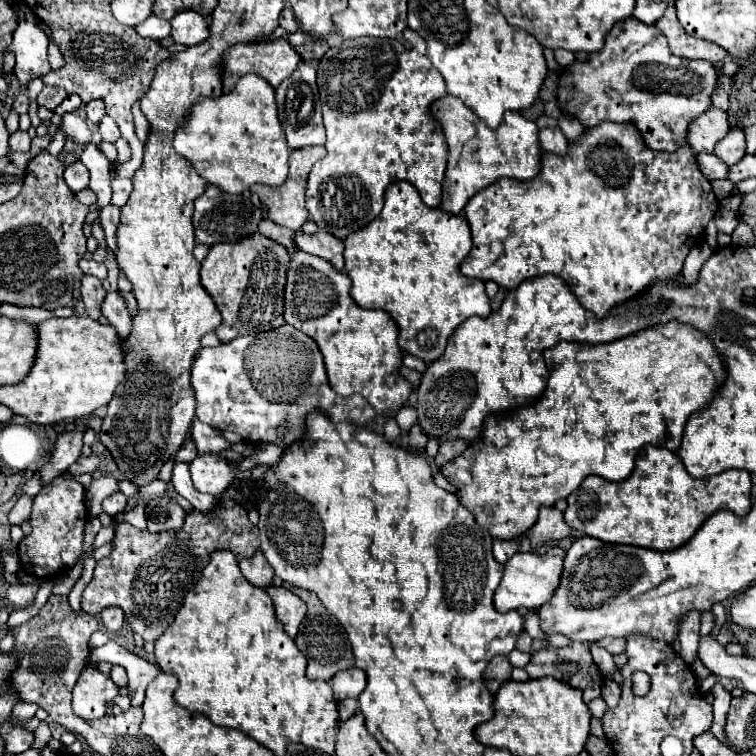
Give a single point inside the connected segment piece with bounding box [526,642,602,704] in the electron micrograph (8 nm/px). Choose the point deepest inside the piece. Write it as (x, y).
(574, 665)

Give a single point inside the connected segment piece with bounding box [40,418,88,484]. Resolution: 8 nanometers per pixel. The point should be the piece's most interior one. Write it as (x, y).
(67, 449)

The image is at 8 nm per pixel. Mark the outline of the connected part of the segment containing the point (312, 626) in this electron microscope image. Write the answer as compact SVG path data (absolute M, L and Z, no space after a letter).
M296 588L294 594L298 598L302 598L308 604L308 614L302 620L302 628L296 636L296 646L300 648L300 652L308 658L308 668L306 668L306 676L310 680L330 680L336 672L340 670L348 670L354 666L354 654L352 654L352 646L348 640L348 634L344 630L344 626L340 626L340 622L322 606L322 602L318 600L316 594L310 594L302 588Z

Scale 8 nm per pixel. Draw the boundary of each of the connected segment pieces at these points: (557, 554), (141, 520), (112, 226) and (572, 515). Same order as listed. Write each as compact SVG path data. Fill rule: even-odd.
M550 548L546 554L534 554L534 552L516 552L506 564L504 564L504 576L494 592L494 608L498 612L510 612L518 608L534 608L538 610L542 604L546 604L558 582L562 572L562 560L564 550L562 548Z
M136 506L127 513L118 513L113 518L115 520L115 528L119 523L123 521L129 522L130 524L135 524L135 526L140 530L144 530L147 528L146 514L144 508L141 506Z
M106 206L102 208L100 212L100 222L104 226L104 232L106 232L106 242L108 242L108 248L114 252L116 250L116 224L118 224L118 216L120 216L120 208L116 206Z
M644 446L638 452L634 472L622 482L609 482L590 475L568 496L564 520L570 528L612 544L634 544L652 550L674 550L688 542L702 522L716 510L730 510L736 516L750 512L750 472L726 470L708 480L696 480L686 474L676 452Z

